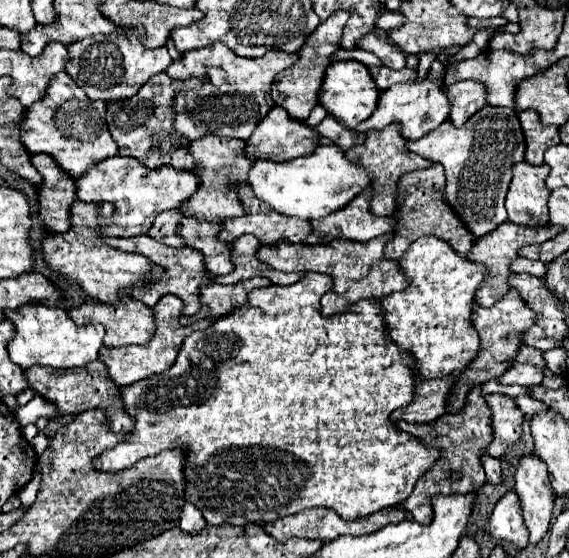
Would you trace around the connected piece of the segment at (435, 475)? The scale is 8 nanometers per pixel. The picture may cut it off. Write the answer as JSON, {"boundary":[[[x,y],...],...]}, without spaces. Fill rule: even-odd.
{"boundary":[[[483,384],[475,386],[469,392],[465,408],[457,414],[445,414],[429,424],[409,424],[405,420],[397,422],[397,426],[401,430],[405,430],[441,450],[439,460],[423,474],[423,478],[417,480],[413,494],[401,504],[401,508],[405,508],[411,514],[411,518],[417,520],[419,524],[429,524],[433,520],[431,498],[435,494],[467,494],[467,492],[479,490],[487,482],[481,458],[487,452],[487,444],[491,444],[491,438],[495,432],[491,432],[491,408],[487,408],[485,394],[481,392],[481,388],[483,388]],[[453,472],[459,472],[461,478],[451,478]]]}

